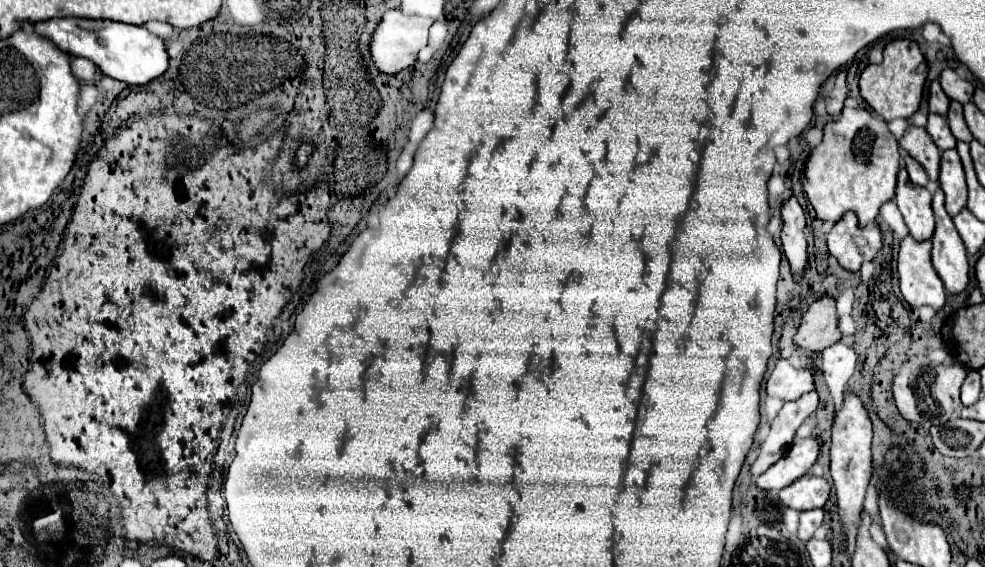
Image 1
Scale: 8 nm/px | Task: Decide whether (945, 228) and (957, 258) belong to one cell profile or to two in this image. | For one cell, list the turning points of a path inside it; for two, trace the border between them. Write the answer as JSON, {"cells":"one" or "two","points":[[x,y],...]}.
{"cells":"one","points":[[949,242]]}

